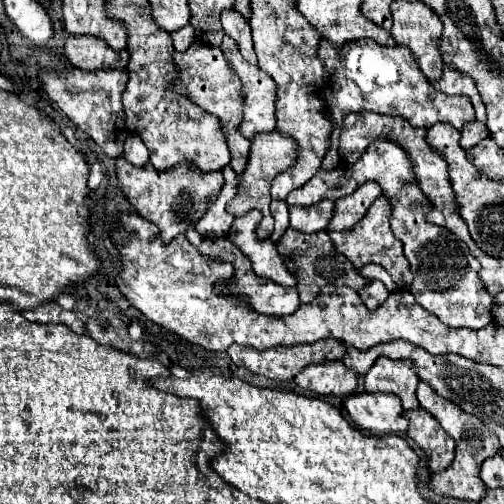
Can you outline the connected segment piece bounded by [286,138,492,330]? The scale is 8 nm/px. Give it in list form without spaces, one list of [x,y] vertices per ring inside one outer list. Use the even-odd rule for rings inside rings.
[[[376,138],[358,158],[358,164],[348,166],[346,170],[332,172],[318,171],[302,188],[296,188],[290,192],[286,202],[292,206],[312,206],[320,200],[336,200],[338,196],[346,196],[354,192],[360,184],[374,180],[382,186],[382,192],[390,198],[394,212],[392,212],[392,232],[404,242],[404,254],[412,266],[414,282],[410,286],[410,292],[414,294],[416,302],[436,314],[444,324],[452,328],[472,328],[480,330],[492,322],[490,316],[490,304],[492,296],[486,292],[478,272],[480,264],[474,256],[470,256],[468,250],[464,250],[464,242],[458,240],[452,232],[446,228],[432,224],[426,220],[426,214],[432,210],[430,200],[424,196],[424,192],[418,186],[414,164],[408,156],[408,152],[394,144],[394,140]]]

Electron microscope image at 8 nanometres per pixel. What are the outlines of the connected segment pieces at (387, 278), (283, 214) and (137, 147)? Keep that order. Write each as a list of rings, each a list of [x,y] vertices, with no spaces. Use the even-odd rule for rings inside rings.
[[[369,264],[364,266],[361,269],[357,269],[357,272],[365,278],[368,279],[376,279],[378,278],[382,282],[384,282],[386,288],[389,292],[397,292],[398,288],[396,284],[394,284],[394,281],[392,280],[391,276],[388,274],[388,272],[382,268],[379,265],[376,264]]]
[[[272,200],[270,212],[274,218],[274,232],[270,239],[276,243],[286,231],[289,224],[289,208],[285,200]]]
[[[130,134],[124,140],[124,154],[122,156],[130,164],[136,164],[136,166],[144,166],[148,162],[148,150],[146,150],[146,146],[142,144],[142,140],[136,134]]]

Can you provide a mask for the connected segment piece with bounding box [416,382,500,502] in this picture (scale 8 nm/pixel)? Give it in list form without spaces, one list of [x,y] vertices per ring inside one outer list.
[[[420,382],[418,384],[418,390],[416,390],[416,396],[418,396],[418,402],[422,408],[426,408],[428,412],[434,414],[434,418],[440,422],[440,426],[456,440],[456,458],[454,462],[438,472],[438,474],[432,474],[432,480],[430,480],[430,486],[436,494],[444,494],[444,496],[452,496],[452,498],[462,498],[462,500],[472,500],[472,502],[480,502],[484,492],[486,492],[486,486],[482,484],[482,478],[480,478],[480,466],[486,458],[492,458],[500,444],[498,444],[498,438],[482,424],[482,420],[462,412],[456,404],[450,404],[450,400],[438,396],[430,384],[426,382]]]

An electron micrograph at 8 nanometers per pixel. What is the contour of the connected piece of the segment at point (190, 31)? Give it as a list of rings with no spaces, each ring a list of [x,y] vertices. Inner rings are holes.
[[[188,24],[176,32],[172,32],[172,42],[176,50],[186,50],[194,42],[194,28]]]

